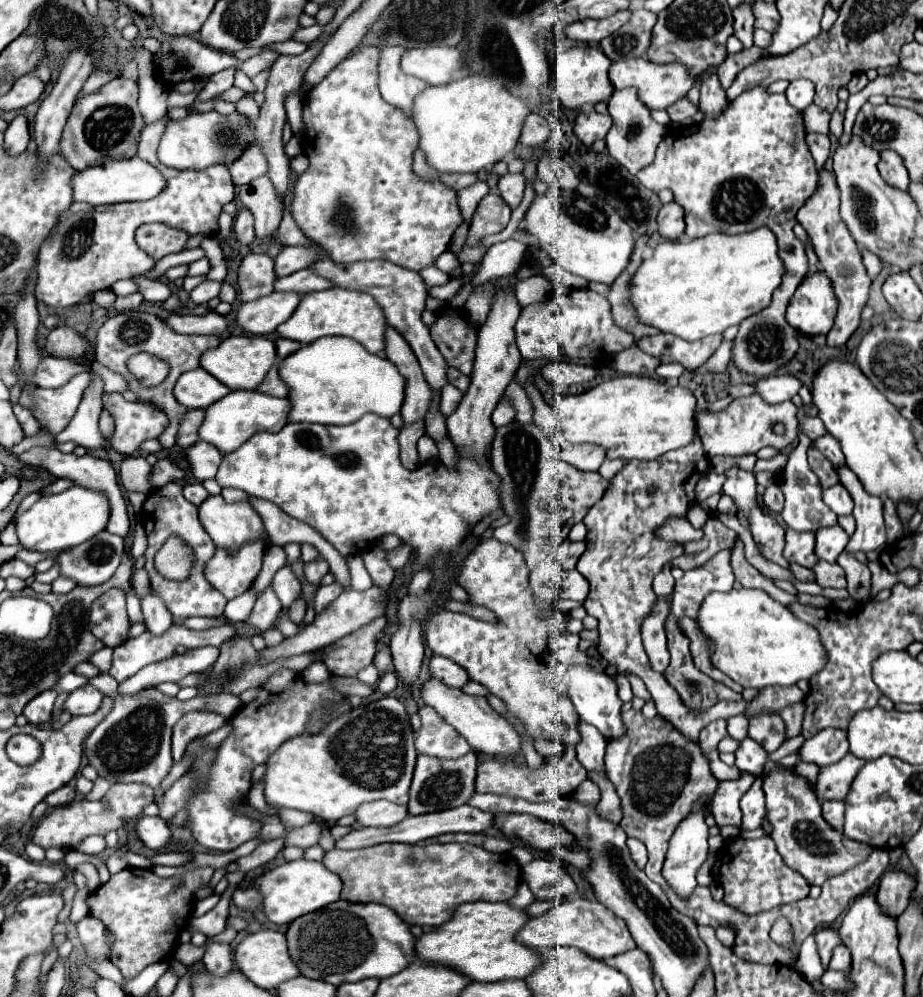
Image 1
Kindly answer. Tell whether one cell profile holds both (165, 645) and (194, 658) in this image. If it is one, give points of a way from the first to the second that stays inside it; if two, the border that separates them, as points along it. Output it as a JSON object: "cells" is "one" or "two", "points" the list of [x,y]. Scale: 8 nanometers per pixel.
{"cells":"two","points":[[119,684],[136,675],[143,667],[163,659],[168,659],[176,655],[176,653]]}

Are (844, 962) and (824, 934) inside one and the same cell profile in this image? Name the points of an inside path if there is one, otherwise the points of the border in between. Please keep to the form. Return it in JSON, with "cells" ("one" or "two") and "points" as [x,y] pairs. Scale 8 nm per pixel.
{"cells":"two","points":[[830,968],[830,960],[832,957],[833,949],[840,944]]}

